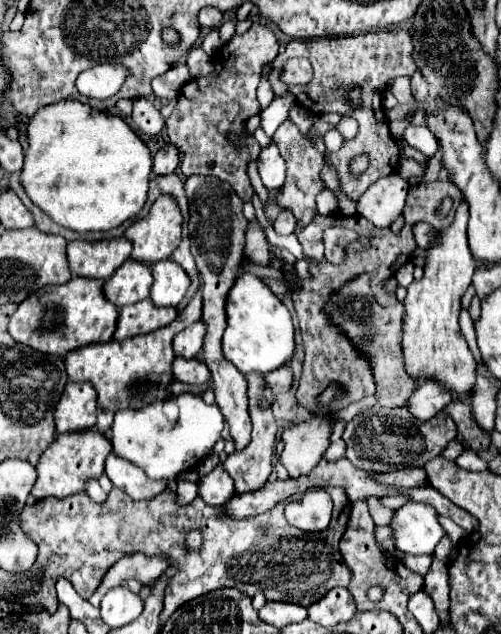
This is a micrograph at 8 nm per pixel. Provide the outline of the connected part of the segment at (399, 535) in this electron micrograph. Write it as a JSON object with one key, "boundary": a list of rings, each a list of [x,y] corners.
{"boundary":[[[407,503],[401,509],[397,509],[395,519],[393,519],[393,529],[395,529],[395,543],[397,549],[409,555],[433,555],[437,543],[445,537],[445,529],[439,523],[439,515],[431,505],[425,503]]]}

